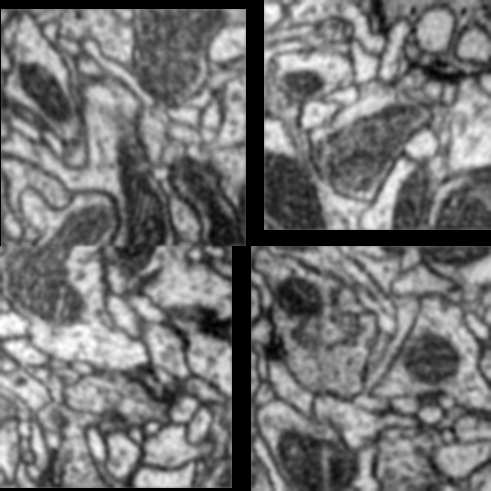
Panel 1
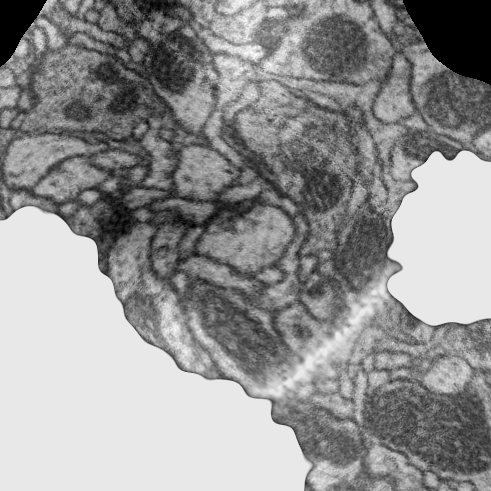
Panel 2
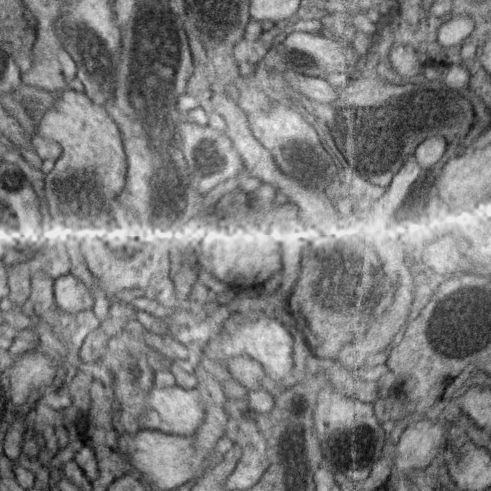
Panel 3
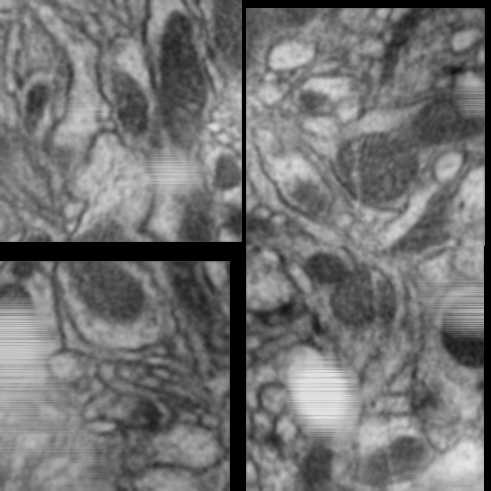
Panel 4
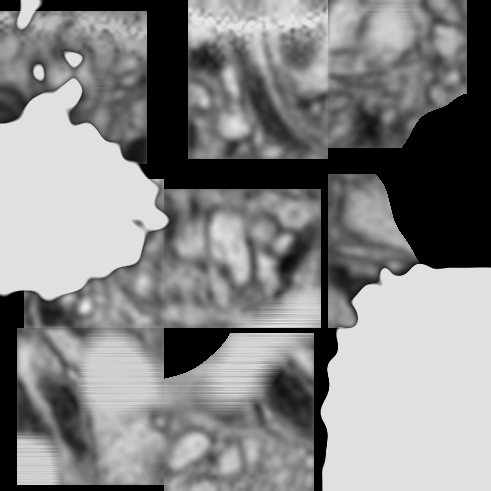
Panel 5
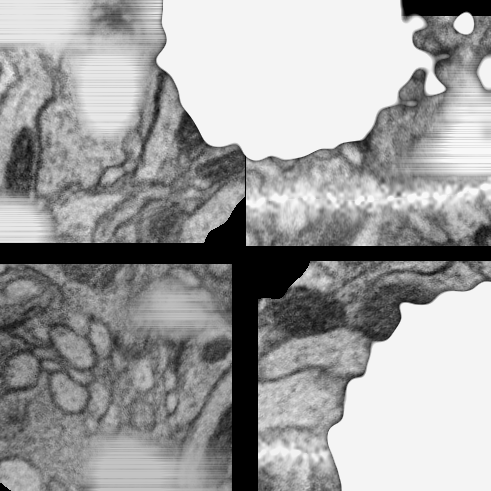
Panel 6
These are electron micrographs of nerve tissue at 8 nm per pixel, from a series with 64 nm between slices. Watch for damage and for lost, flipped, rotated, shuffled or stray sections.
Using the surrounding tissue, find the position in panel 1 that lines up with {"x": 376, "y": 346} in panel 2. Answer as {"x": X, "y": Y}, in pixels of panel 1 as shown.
{"x": 226, "y": 131}

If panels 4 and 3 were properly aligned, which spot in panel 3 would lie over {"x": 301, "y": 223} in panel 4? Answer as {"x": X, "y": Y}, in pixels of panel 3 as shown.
{"x": 293, "y": 190}

